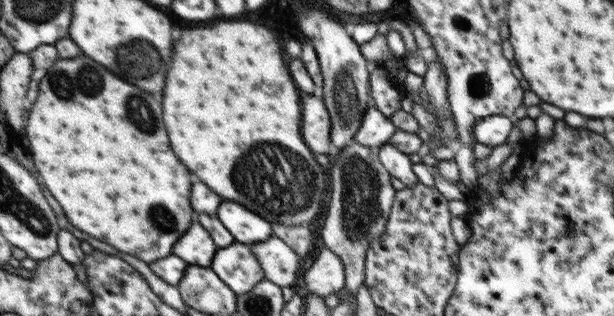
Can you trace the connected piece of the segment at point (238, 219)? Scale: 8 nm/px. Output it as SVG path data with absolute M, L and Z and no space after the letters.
M223 201L217 209L217 217L235 237L234 241L241 241L241 243L249 245L249 243L265 241L267 237L271 237L271 223L261 219L259 215L251 213L249 209L245 209L239 203Z

